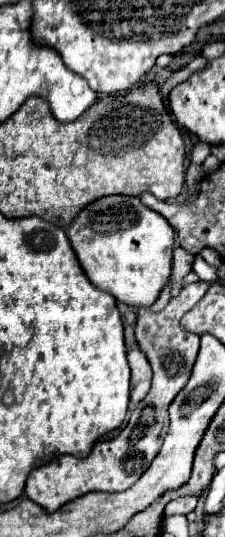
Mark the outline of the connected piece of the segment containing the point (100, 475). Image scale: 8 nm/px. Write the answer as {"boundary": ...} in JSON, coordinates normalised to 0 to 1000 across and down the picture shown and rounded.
{"boundary":[[[876,523],[858,531],[831,531],[804,538],[787,553],[769,553],[733,575],[680,583],[662,572],[618,572],[609,583],[609,609],[600,628],[627,654],[653,661],[671,683],[680,683],[680,709],[653,739],[618,747],[609,762],[591,762],[582,780],[564,795],[493,821],[440,821],[404,836],[404,844],[369,855],[324,847],[262,847],[236,858],[156,870],[111,903],[111,918],[138,933],[200,944],[218,955],[253,952],[271,940],[396,918],[396,914],[556,914],[582,907],[671,866],[689,847],[716,836],[724,814],[742,810],[751,795],[751,754],[787,739],[787,732],[831,717],[876,654],[884,654],[884,628],[867,620],[831,620],[796,613],[796,594],[858,575],[867,564],[911,549],[929,527]]]}

